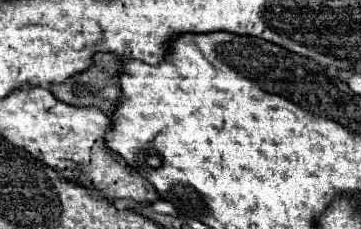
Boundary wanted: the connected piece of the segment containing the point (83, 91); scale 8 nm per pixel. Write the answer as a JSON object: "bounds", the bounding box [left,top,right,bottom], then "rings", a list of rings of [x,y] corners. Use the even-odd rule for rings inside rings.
{"bounds":[49,52,121,114],"rings":[[[97,52],[93,56],[91,68],[67,78],[61,84],[51,84],[49,90],[61,102],[73,106],[95,106],[109,114],[119,98],[119,90],[115,84],[119,66],[121,64],[115,54]]]}

